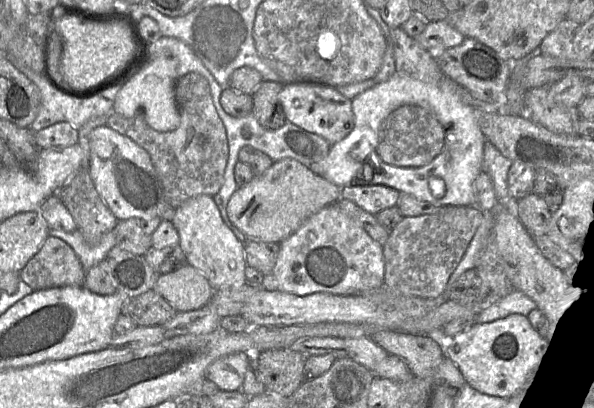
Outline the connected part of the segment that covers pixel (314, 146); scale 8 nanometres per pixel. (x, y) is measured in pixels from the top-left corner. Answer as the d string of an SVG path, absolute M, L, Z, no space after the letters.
M214 101L213 104L224 124L229 146L229 157L224 173L224 183L219 192L213 196L213 199L225 224L233 231L240 241L246 242L248 238L232 223L227 212L228 202L238 188L234 169L236 163L239 161L240 149L244 146L251 146L254 149L265 153L274 162L285 158L291 158L300 162L315 174L323 176L327 169L327 157L332 145L321 136L305 131L291 122L286 121L279 129L269 130L260 125L252 112L244 117L233 117L227 114L224 109L218 109Z

